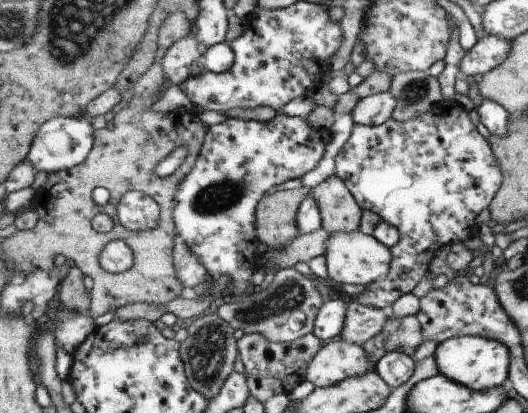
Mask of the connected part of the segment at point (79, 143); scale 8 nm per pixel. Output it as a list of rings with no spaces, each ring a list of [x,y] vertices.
[[[57,117],[48,120],[35,138],[27,160],[38,171],[59,172],[81,164],[91,152],[95,142],[95,129],[91,127],[90,118]]]

